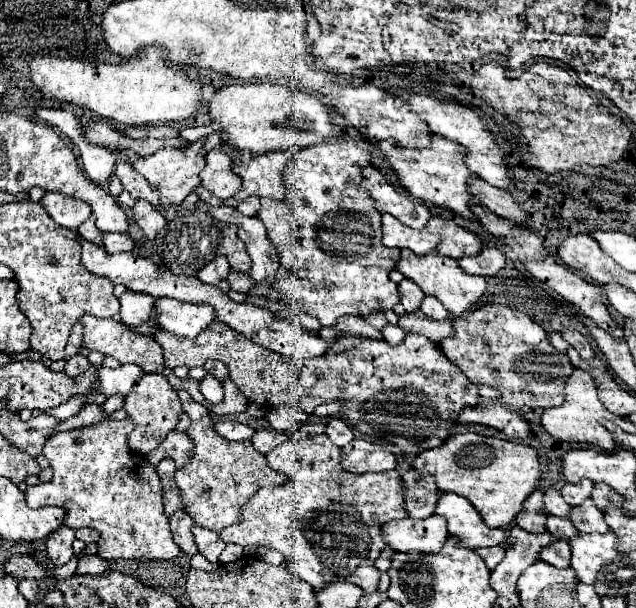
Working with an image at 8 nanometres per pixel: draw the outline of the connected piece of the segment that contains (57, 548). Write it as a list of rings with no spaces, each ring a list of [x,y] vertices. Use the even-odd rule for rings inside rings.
[[[60,525],[56,531],[52,531],[44,539],[44,553],[54,567],[62,567],[64,563],[68,563],[74,557],[74,551],[72,551],[74,539],[76,539],[74,531],[66,525]]]

